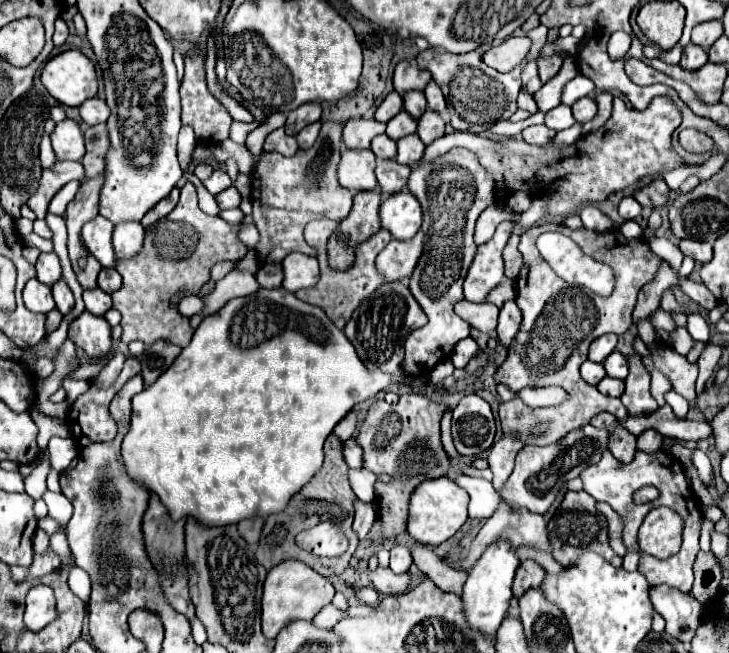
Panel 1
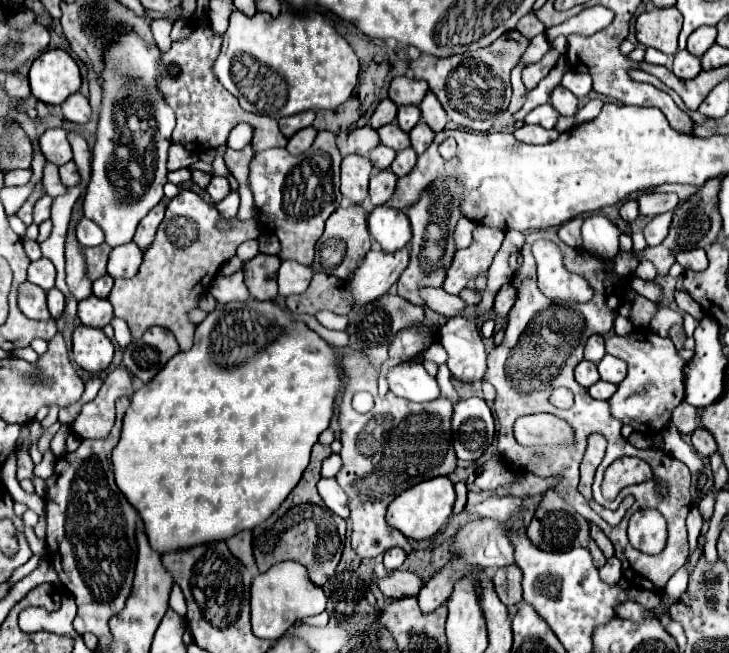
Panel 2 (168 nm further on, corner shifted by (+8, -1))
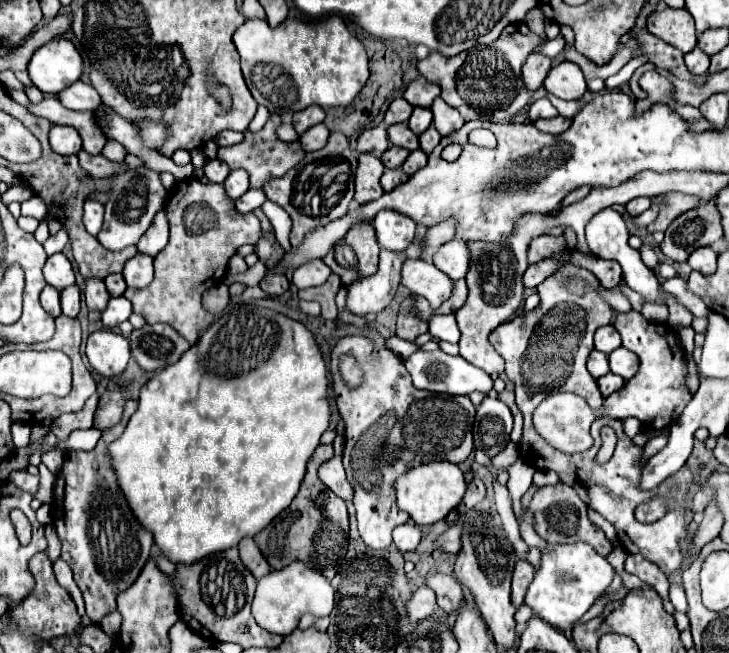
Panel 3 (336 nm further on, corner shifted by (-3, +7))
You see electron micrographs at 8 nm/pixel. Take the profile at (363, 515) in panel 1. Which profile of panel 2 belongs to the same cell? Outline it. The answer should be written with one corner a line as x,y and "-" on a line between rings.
322,478
322,480
318,482
318,492
320,492
324,504
326,504
334,514
338,514
340,518
348,518
348,516
350,516
348,498
346,498
344,490
340,488
340,484
338,484
334,478

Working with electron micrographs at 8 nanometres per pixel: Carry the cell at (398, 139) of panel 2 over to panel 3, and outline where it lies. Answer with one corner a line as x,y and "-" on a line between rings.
395,124
389,126
389,140
395,146
403,146
407,150
415,150
419,146
417,136
411,132
411,128
407,124

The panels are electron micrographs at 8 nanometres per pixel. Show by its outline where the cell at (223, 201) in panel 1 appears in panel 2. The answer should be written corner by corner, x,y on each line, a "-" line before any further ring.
230,192
228,198
224,198
222,202
216,204
220,216
224,216
224,218
234,218
236,212
238,212
238,206
240,206
240,196
238,196
238,192

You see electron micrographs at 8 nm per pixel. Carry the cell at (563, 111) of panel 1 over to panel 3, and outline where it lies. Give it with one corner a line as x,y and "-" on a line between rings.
547,98
535,100
535,102
531,104
531,108
529,108
529,118
531,118
531,122
535,122
535,120
539,120
539,118
555,118
555,116
559,116
559,112
557,112
557,108
555,108

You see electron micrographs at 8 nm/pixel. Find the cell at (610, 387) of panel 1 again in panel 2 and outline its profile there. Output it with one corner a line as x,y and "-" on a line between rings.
600,380
600,382
596,382
594,386
590,386
588,392
590,392
590,396
596,398
596,400
608,400
608,398
616,392
616,386
610,384
610,382

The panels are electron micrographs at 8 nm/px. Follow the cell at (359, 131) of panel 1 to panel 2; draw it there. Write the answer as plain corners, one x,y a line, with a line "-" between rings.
370,126
364,128
356,128
348,134
346,144
342,146
342,156
348,154
358,154
358,156
368,156
372,148
376,148
380,144
378,140
378,132

